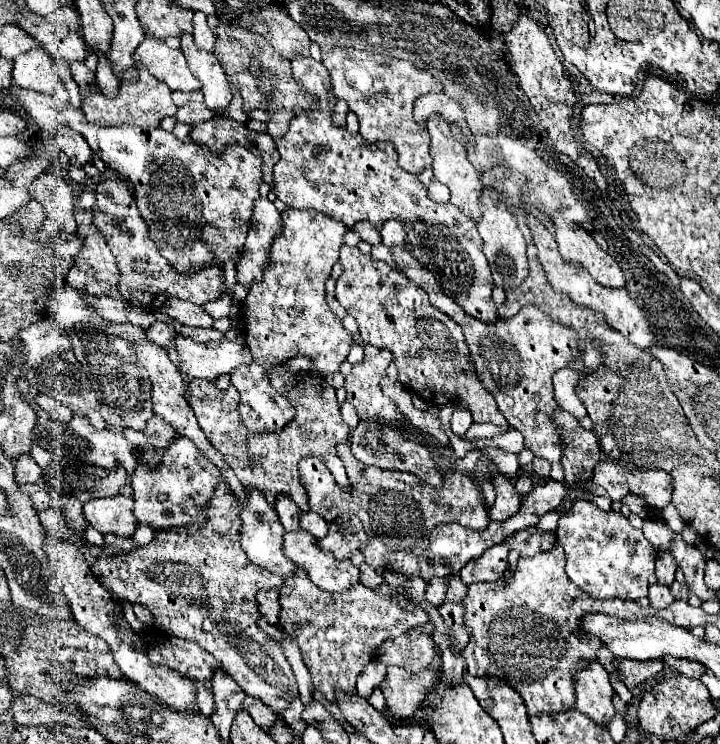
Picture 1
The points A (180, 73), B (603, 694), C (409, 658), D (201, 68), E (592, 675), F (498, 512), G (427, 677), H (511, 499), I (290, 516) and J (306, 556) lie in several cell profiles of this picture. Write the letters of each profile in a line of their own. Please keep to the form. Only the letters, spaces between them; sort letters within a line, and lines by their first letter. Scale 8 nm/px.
A
B E
C
D
F H
G
I
J

